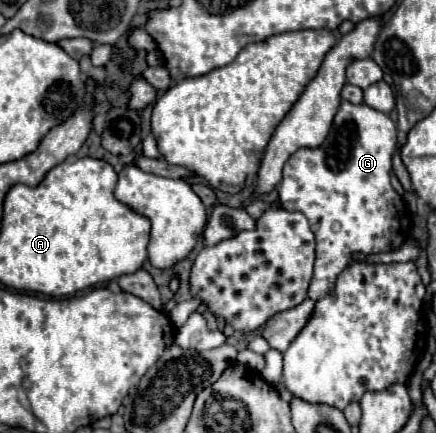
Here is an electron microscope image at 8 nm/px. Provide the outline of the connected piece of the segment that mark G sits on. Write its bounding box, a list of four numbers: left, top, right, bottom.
[279,101,409,301]

